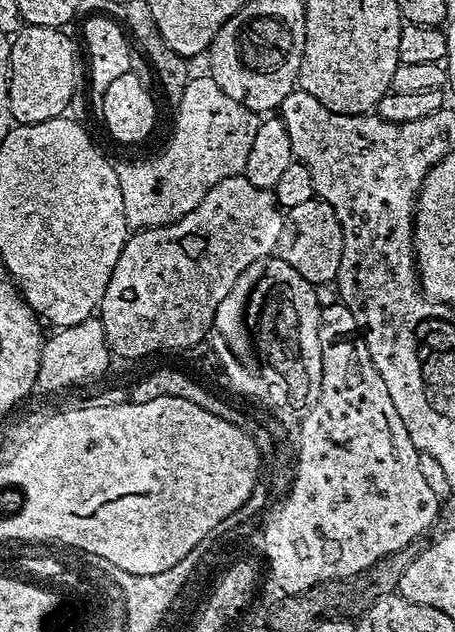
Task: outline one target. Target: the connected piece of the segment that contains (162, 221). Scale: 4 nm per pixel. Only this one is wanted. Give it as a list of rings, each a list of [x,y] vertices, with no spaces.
[[[194,75],[184,87],[176,112],[174,134],[163,153],[147,161],[130,161],[127,165],[117,166],[120,196],[124,198],[124,219],[131,230],[155,229],[184,219],[184,215],[192,212],[216,183],[245,174],[248,151],[252,148],[252,138],[256,135],[259,123],[259,118],[252,110],[236,103],[236,99],[228,99],[228,95],[220,91],[218,84],[209,75]]]

